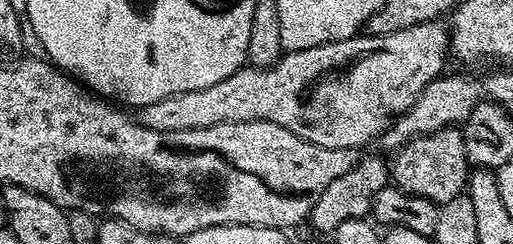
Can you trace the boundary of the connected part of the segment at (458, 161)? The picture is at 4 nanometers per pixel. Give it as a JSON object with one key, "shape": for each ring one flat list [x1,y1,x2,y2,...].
{"shape":[[459,126,445,127,433,135,421,135,418,139,395,152,390,163,390,179,401,191,417,195,437,205,449,202,465,190,470,174,469,146,466,135]]}

